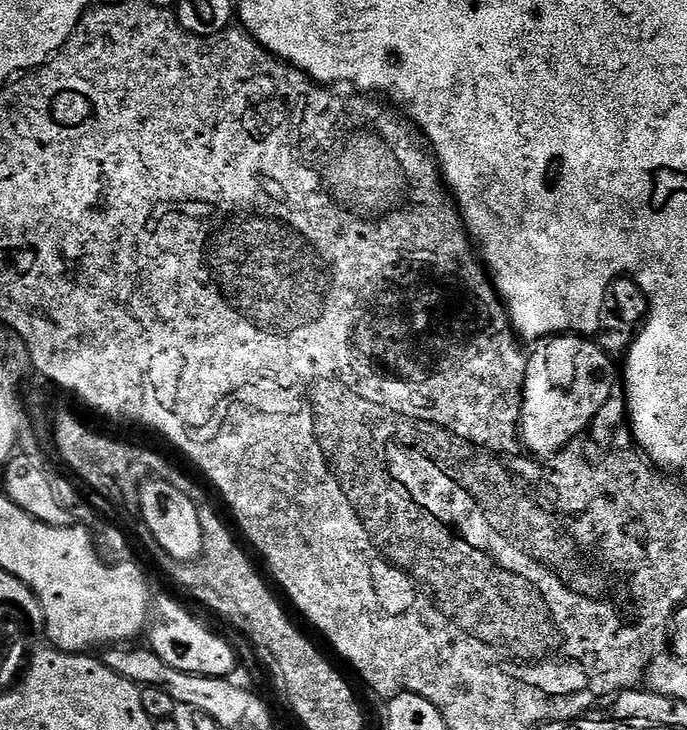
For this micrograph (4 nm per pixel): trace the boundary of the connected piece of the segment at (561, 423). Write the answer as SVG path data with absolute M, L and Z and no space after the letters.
M557 334L545 339L537 348L540 349L528 356L518 436L523 447L533 457L541 458L540 456L552 456L555 452L562 451L579 432L589 431L593 417L598 414L598 410L610 396L614 381L614 375L612 375L614 360L600 348L595 339L584 334Z

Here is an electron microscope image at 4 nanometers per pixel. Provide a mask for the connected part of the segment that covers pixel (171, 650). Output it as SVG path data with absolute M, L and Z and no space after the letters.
M176 600L155 601L147 636L152 651L158 654L158 658L162 658L162 662L174 666L174 670L188 672L191 676L228 678L236 668L235 650L218 633L211 632L202 621L195 620L186 609L180 608Z

